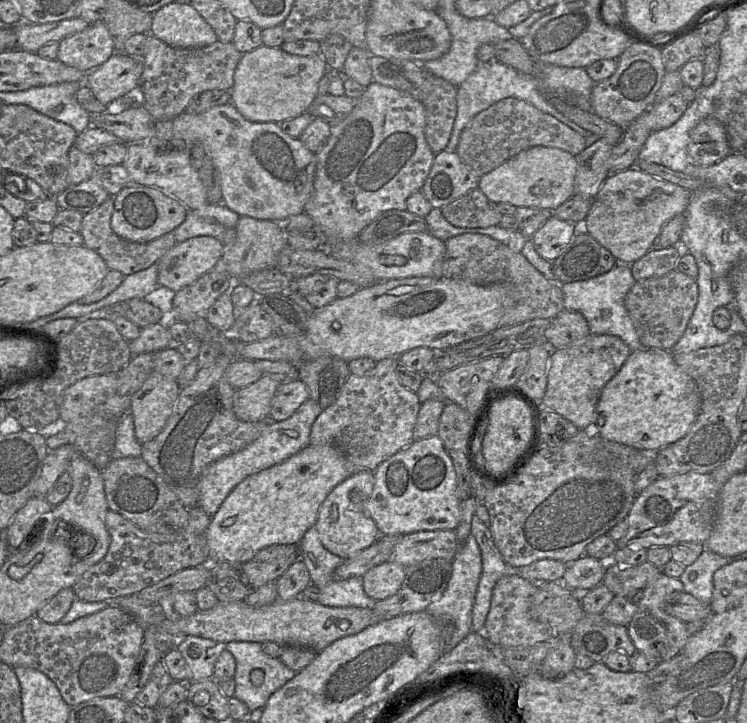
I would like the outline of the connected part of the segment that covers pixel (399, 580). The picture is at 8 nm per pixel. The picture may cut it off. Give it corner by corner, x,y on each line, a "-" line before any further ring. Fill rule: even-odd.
387,561
372,567
361,578
365,593
381,601
398,592
405,579
405,567

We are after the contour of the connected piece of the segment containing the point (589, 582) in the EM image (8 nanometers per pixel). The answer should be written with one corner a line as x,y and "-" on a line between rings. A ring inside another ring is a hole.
584,554
566,565
563,585
575,593
584,593
602,583
607,562

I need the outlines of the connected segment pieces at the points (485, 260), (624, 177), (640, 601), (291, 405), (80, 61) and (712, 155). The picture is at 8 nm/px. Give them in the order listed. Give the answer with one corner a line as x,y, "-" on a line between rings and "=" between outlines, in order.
462,234
444,241
446,252
443,275
458,278
472,284
486,285
502,281
512,283
519,292
519,302
507,311
499,327
507,327
537,318
552,319
564,310
561,283
547,280
522,254
509,249
503,243
480,234
=
636,167
611,173
592,199
583,230
611,252
618,263
631,265
651,251
663,226
673,217
683,215
692,192
=
663,572
649,583
637,598
637,611
634,614
627,630
636,650
659,663
675,657
685,646
691,636
687,624
668,614
665,610
665,601
674,592
683,592
684,585
679,578
673,578
=
300,379
280,384
271,401
269,421
281,422
290,418
308,399
309,390
=
101,20
59,42
57,59
83,72
91,72
115,52
114,41
=
712,116
702,119
690,133
687,152
699,165
713,165
726,158
731,149
725,126

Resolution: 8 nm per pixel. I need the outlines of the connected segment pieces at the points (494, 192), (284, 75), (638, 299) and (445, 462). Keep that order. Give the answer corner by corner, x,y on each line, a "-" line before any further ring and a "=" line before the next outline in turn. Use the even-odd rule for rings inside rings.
534,146
481,176
477,188
496,204
510,203
516,207
553,211
575,194
576,171
576,156
558,148
=
262,44
242,54
234,73
231,103
251,122
281,123
307,111
327,70
328,64
320,53
299,56
=
674,269
664,276
635,282
626,295
625,307
644,347
671,350
685,332
697,299
696,280
=
438,435
412,442
374,471
372,495
363,502
363,513
374,520
380,536
419,531
455,530
460,521
457,475

